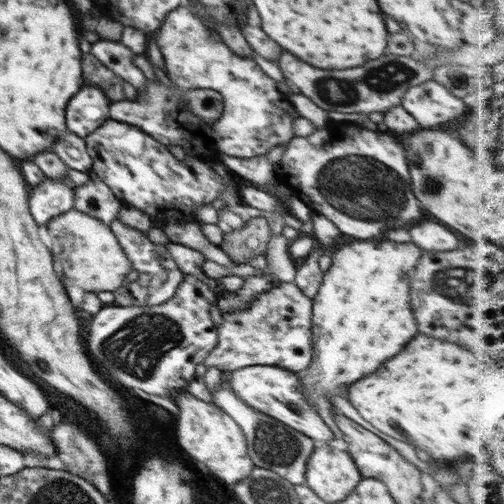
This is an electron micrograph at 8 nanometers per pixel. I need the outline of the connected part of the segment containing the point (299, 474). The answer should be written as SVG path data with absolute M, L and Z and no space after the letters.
M230 370L222 371L222 384L220 389L214 393L213 401L226 412L244 432L247 440L248 456L252 459L254 466L271 470L279 474L292 485L305 485L305 472L308 459L314 452L314 439L282 425L278 420L264 415L259 410L248 406L240 400L229 387Z

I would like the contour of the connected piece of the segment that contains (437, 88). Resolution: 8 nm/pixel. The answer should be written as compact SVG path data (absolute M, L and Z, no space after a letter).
M432 80L407 90L401 102L406 112L416 116L416 122L424 128L452 122L468 110L461 98Z

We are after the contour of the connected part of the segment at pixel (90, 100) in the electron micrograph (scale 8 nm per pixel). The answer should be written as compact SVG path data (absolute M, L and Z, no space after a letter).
M82 88L66 108L66 124L68 130L80 138L86 138L94 132L104 120L110 118L108 114L108 98L98 88Z

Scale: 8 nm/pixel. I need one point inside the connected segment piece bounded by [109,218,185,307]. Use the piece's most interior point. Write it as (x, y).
(159, 277)

